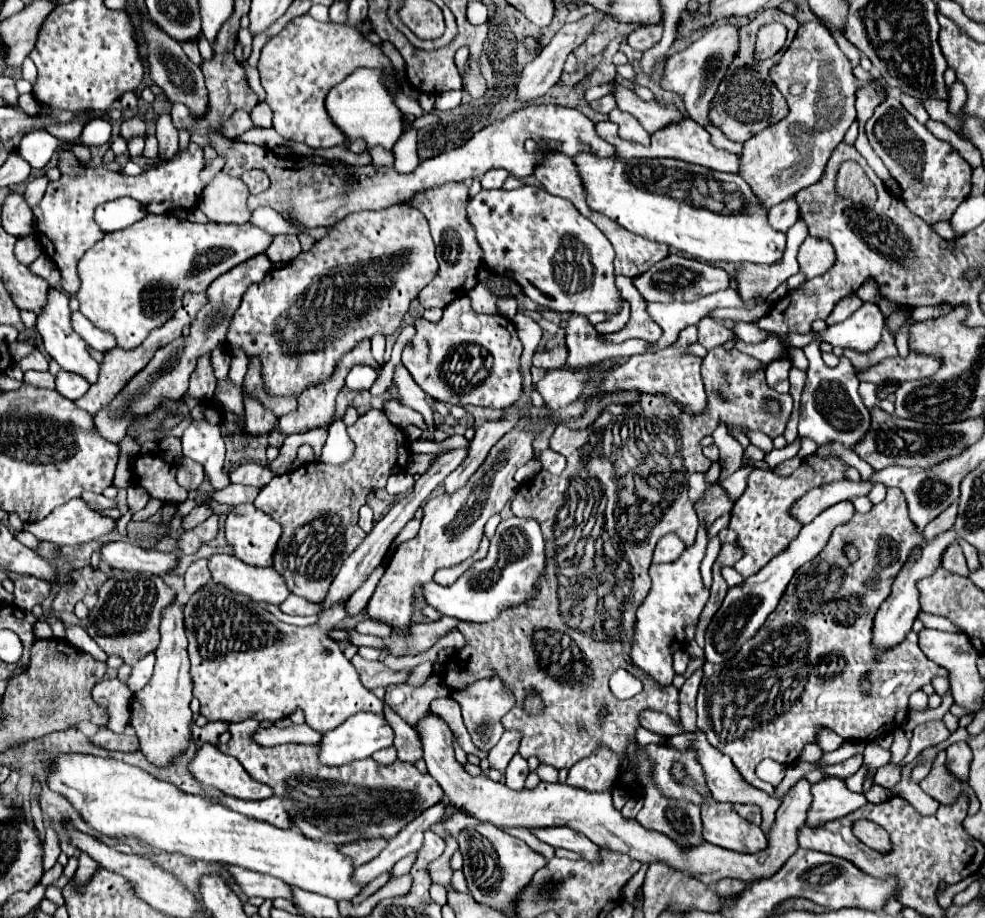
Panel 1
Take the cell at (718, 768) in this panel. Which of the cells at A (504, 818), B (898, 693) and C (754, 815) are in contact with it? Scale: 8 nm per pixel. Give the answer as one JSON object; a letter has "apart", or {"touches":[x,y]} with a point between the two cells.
{"A":{"touches":[774,817]},"B":{"touches":[733,763]},"C":{"touches":[757,807]}}

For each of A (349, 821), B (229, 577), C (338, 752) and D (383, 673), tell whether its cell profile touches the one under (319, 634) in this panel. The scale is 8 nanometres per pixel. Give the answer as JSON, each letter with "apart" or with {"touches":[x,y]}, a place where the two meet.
{"A":{"touches":[245,720]},"B":{"touches":[237,592]},"C":{"touches":[367,711]},"D":{"touches":[359,675]}}

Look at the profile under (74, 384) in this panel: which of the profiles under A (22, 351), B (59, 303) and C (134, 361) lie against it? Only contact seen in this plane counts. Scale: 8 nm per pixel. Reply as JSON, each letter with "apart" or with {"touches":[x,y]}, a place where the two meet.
{"A":"apart","B":{"touches":[78,374]},"C":{"touches":[83,394]}}

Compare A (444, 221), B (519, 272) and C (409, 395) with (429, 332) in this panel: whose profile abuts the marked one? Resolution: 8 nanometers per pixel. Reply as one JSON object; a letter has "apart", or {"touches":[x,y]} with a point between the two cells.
{"A":{"touches":[454,299]},"B":"apart","C":{"touches":[414,381]}}

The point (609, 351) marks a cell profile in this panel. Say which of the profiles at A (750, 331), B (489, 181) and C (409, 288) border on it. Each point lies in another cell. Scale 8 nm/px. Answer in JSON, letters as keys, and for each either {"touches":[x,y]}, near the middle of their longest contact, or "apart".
{"A":"apart","B":"apart","C":"apart"}

